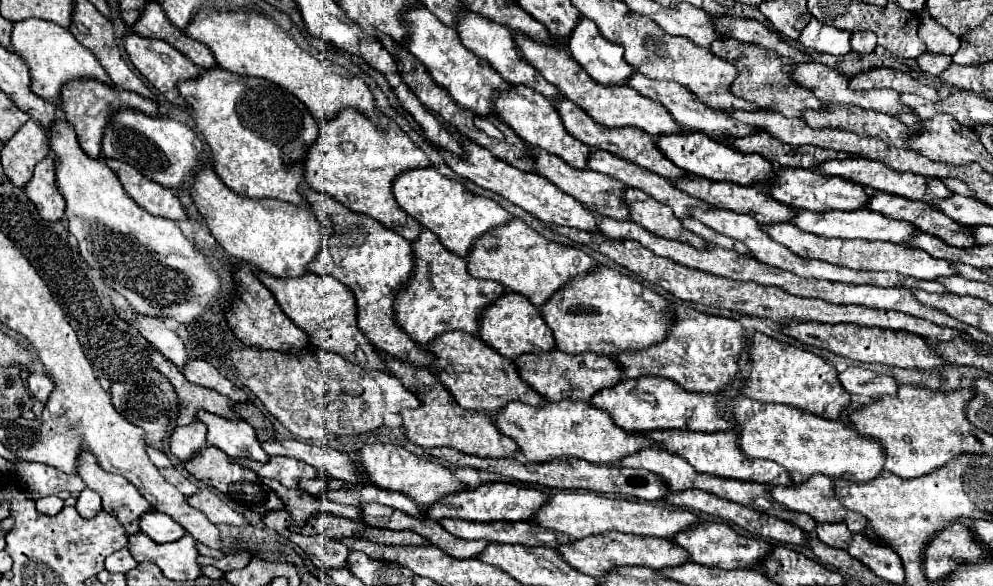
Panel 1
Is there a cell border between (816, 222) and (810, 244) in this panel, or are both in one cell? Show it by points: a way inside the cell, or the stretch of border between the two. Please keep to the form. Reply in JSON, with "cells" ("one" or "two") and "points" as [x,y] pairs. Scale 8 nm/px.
{"cells":"two","points":[[792,222],[797,228],[814,235],[821,235],[822,237],[847,240],[889,241],[893,244]]}

